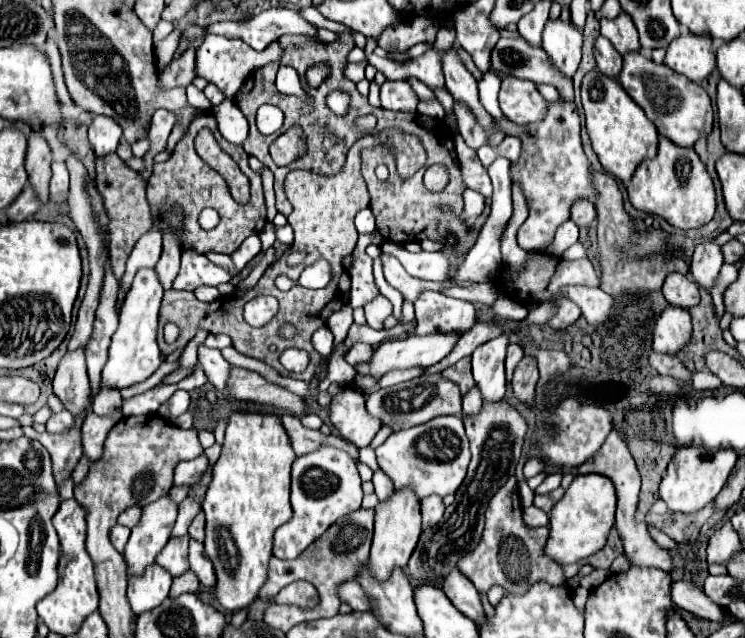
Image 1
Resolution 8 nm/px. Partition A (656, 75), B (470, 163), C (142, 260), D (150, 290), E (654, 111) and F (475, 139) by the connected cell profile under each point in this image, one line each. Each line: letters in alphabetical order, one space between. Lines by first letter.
A E
B
C
D
F

